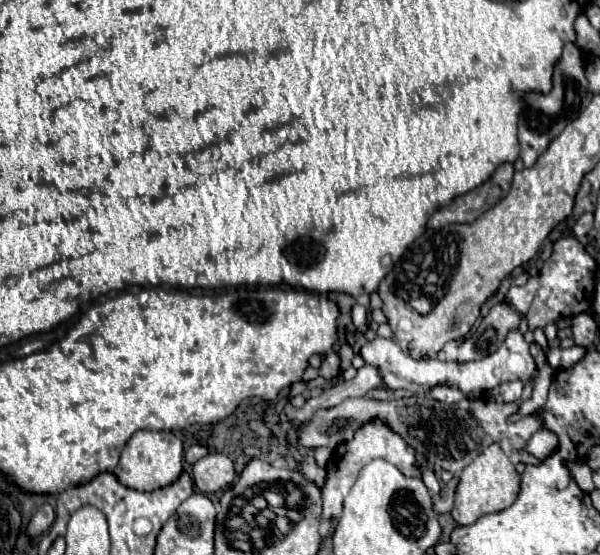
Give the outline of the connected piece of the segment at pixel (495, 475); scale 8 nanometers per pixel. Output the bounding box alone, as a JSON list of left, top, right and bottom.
[451,444,519,524]

